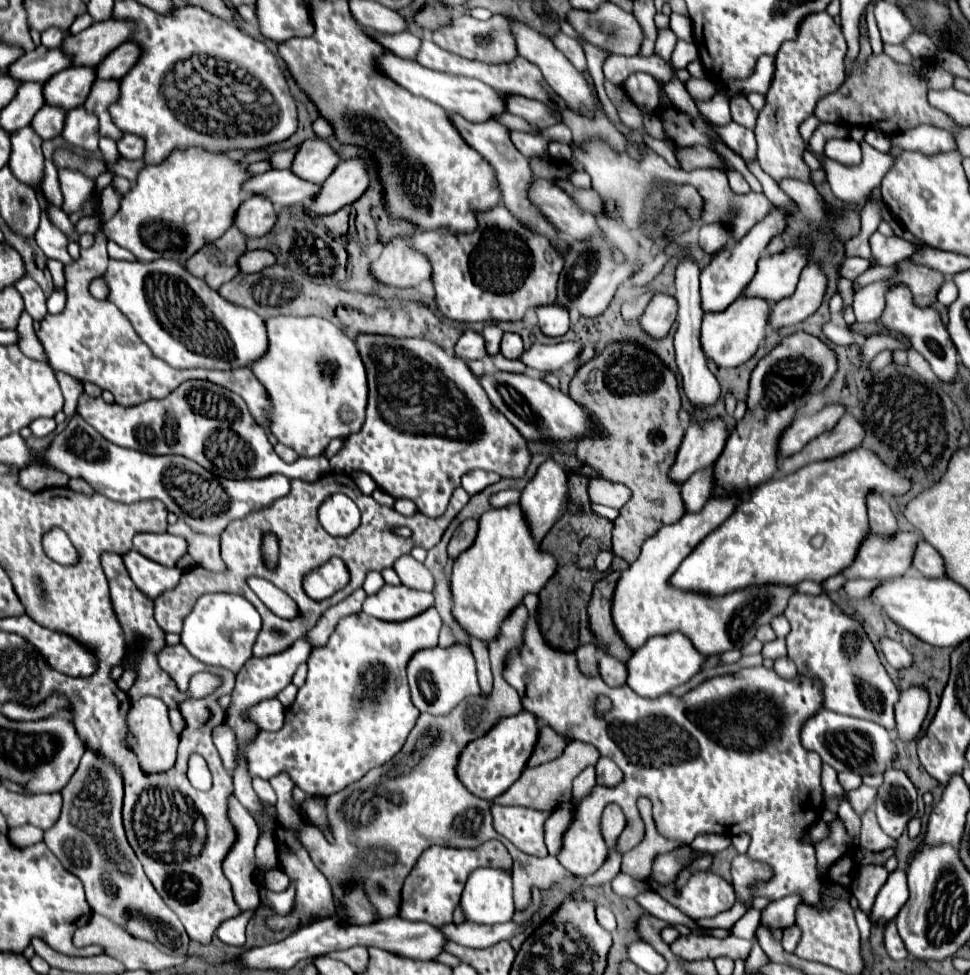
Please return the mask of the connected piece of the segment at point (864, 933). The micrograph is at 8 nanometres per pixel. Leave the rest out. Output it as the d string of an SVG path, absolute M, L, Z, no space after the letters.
M856 909L855 919L860 932L861 944L863 944L867 941L866 939L869 939L872 924L867 915L860 909Z

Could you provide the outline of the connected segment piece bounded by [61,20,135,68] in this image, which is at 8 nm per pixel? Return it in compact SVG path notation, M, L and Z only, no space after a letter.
M105 20L95 22L77 36L67 34L61 42L63 52L71 58L71 66L97 66L113 48L123 44L131 32L131 22L123 20Z

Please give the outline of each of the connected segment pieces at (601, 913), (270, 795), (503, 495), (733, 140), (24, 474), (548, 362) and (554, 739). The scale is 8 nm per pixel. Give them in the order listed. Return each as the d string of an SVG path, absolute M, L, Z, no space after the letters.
M603 906L597 908L597 922L609 932L615 930L615 916L613 916L613 912L609 908L603 908Z
M259 776L253 778L253 790L255 790L255 794L257 794L261 800L265 800L265 802L269 802L269 804L275 804L275 802L277 802L277 796L275 796L275 790L271 788L271 784L265 782L265 780L259 778Z
M503 490L491 496L491 506L493 508L501 508L501 506L511 506L515 502L519 502L521 492L519 490Z
M731 122L727 126L713 124L713 128L733 152L737 152L743 160L753 162L753 158L757 154L757 140L755 140L755 134L751 128L745 128L737 122Z
M39 464L28 466L19 472L19 486L33 492L66 486L68 481L69 477L65 473Z
M561 342L553 346L543 346L543 344L533 344L521 360L535 370L541 372L553 372L561 370L567 364L573 364L579 360L581 354L581 344L579 342Z
M539 724L539 738L537 738L535 750L533 750L527 766L535 768L539 764L555 760L563 752L565 746L567 746L567 740L563 744L563 736L557 736L557 732L553 732L549 726Z

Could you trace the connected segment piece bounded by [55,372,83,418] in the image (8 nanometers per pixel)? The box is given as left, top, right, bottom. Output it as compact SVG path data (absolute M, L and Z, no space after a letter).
M55 372L59 384L61 384L61 392L65 396L65 406L63 406L63 412L67 414L67 418L71 418L75 412L77 412L77 402L79 402L79 396L83 394L83 384L75 378L71 378L69 374L59 374Z

